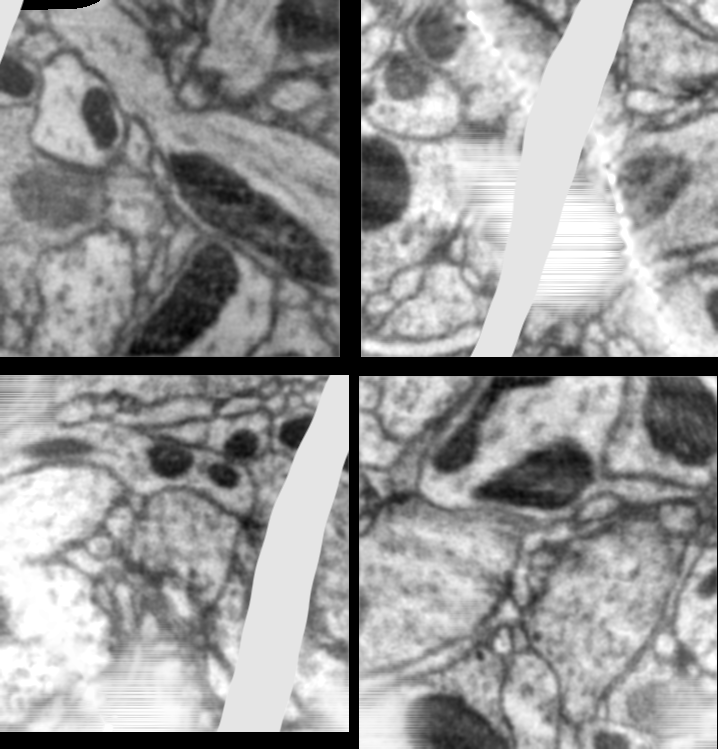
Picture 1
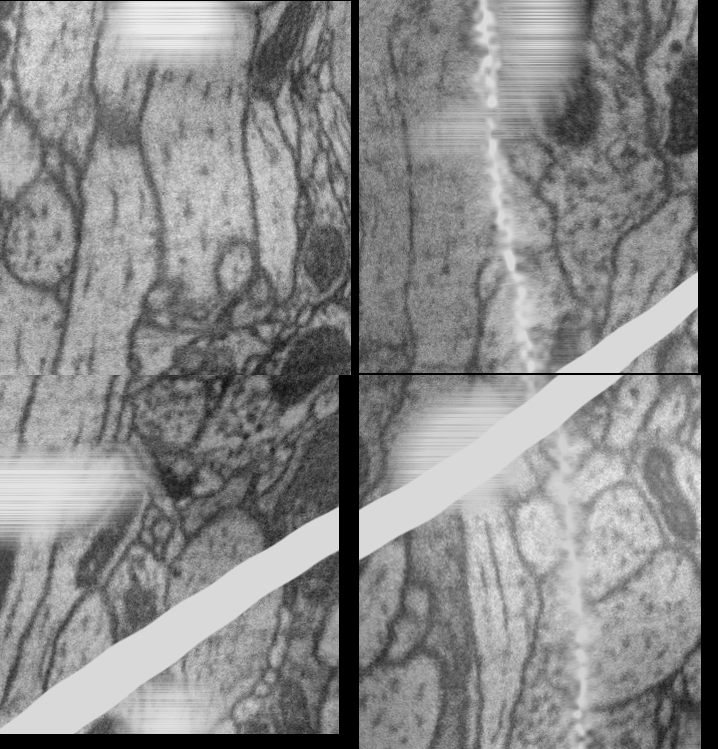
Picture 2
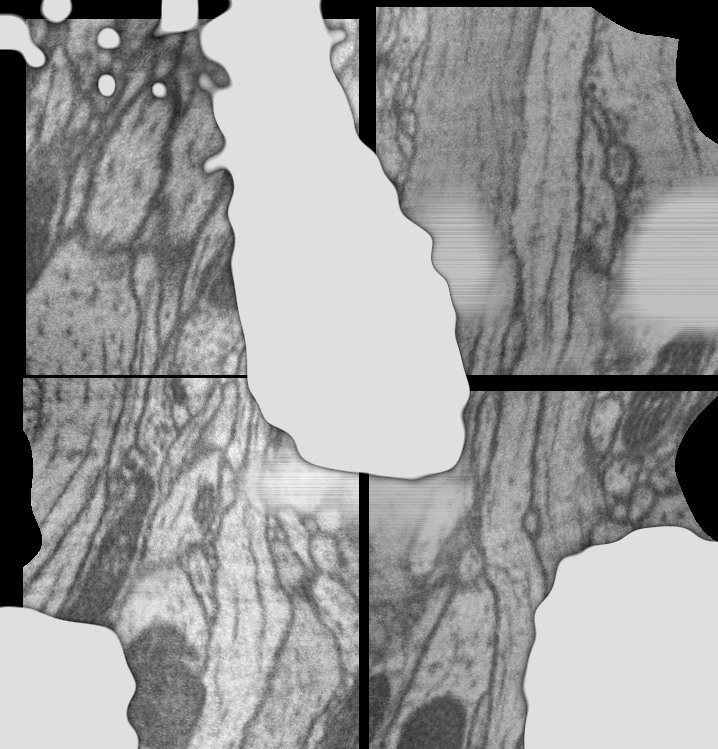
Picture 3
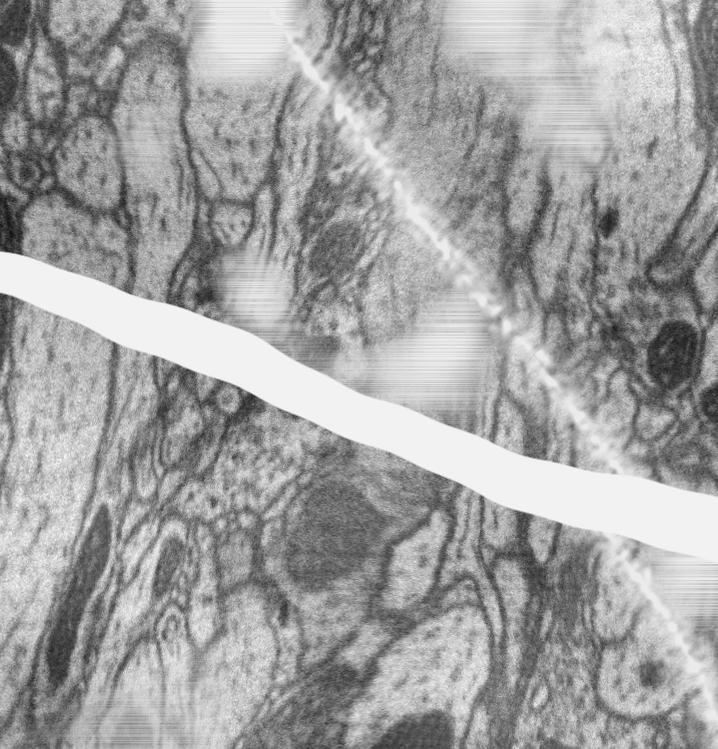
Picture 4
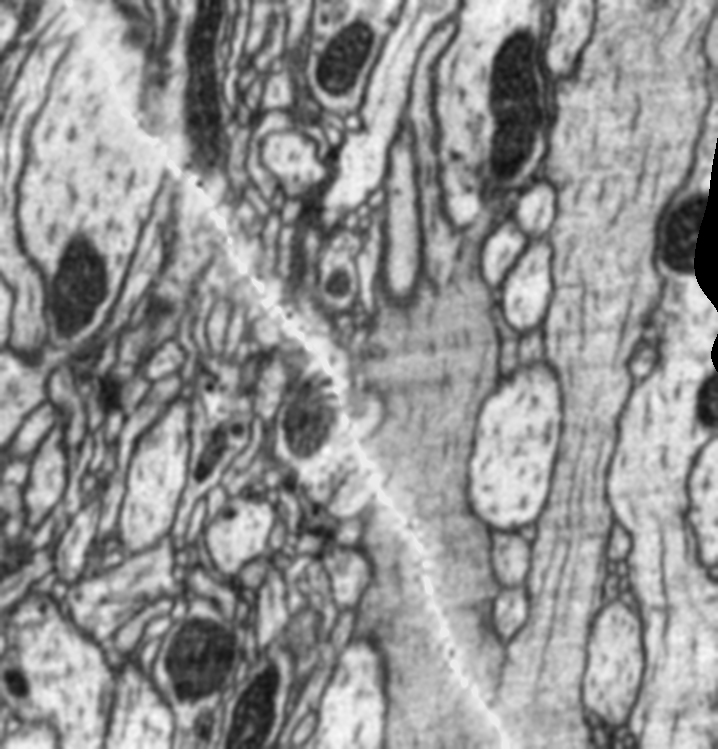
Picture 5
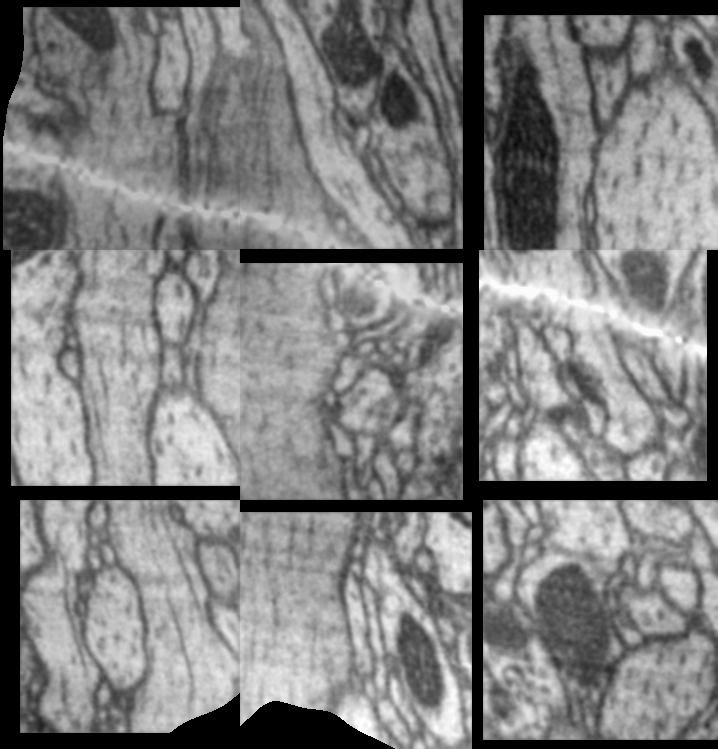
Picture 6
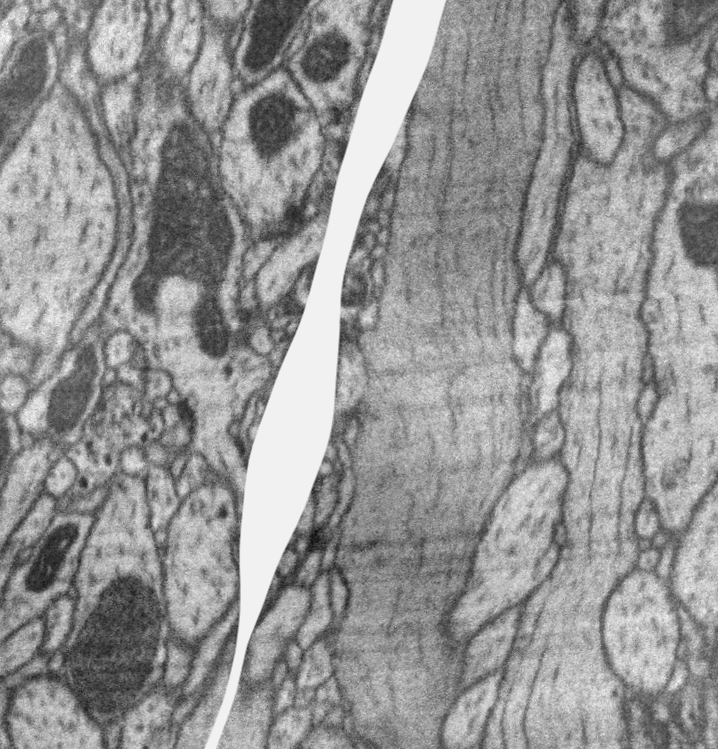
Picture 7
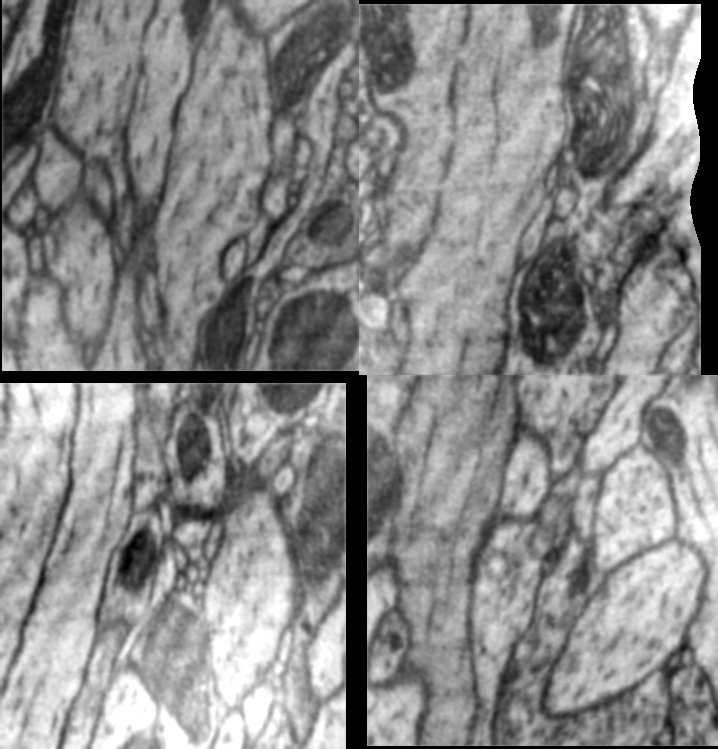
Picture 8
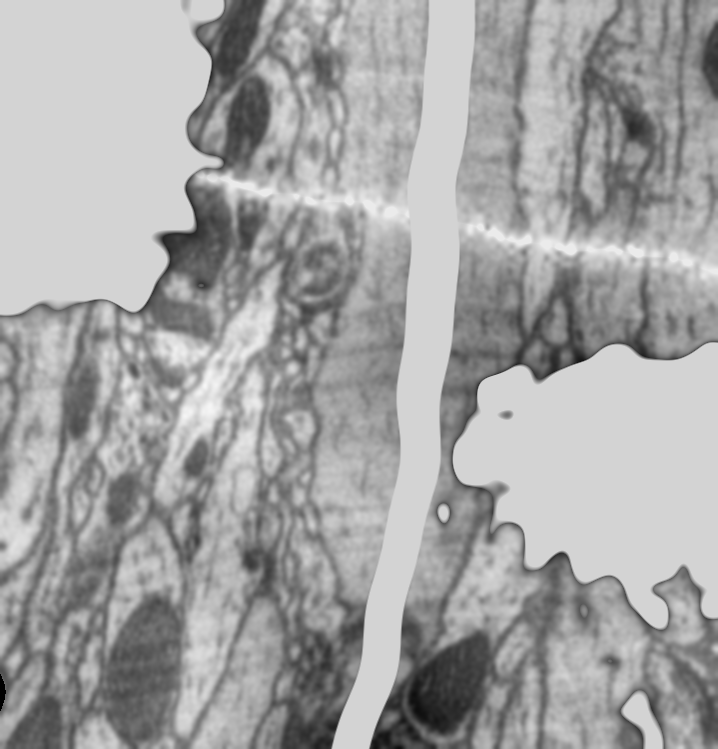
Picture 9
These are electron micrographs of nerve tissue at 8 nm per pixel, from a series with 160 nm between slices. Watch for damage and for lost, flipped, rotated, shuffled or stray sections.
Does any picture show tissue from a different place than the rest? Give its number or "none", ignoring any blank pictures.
1

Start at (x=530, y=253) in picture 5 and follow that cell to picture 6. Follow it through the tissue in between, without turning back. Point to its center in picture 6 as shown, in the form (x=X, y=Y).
(x=175, y=305)

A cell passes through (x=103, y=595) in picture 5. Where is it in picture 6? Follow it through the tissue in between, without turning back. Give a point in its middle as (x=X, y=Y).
(x=652, y=616)

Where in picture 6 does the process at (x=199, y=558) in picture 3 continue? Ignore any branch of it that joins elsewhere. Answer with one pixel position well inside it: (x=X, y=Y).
(x=506, y=449)

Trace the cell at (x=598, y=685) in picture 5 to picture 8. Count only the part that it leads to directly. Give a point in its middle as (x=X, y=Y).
(x=635, y=512)

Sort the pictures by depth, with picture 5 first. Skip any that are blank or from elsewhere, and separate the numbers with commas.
5, 6, 7, 9, 3, 4, 2, 8

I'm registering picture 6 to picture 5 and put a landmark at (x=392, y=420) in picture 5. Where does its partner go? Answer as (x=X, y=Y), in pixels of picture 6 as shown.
(x=275, y=428)

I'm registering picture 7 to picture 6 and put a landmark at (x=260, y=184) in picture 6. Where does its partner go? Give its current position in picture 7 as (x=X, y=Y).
(x=463, y=197)

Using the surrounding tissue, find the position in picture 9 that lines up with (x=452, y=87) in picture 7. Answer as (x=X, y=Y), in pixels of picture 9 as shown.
(x=387, y=36)

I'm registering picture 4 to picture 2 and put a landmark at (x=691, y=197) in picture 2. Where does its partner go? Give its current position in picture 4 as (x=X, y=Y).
(x=713, y=202)

